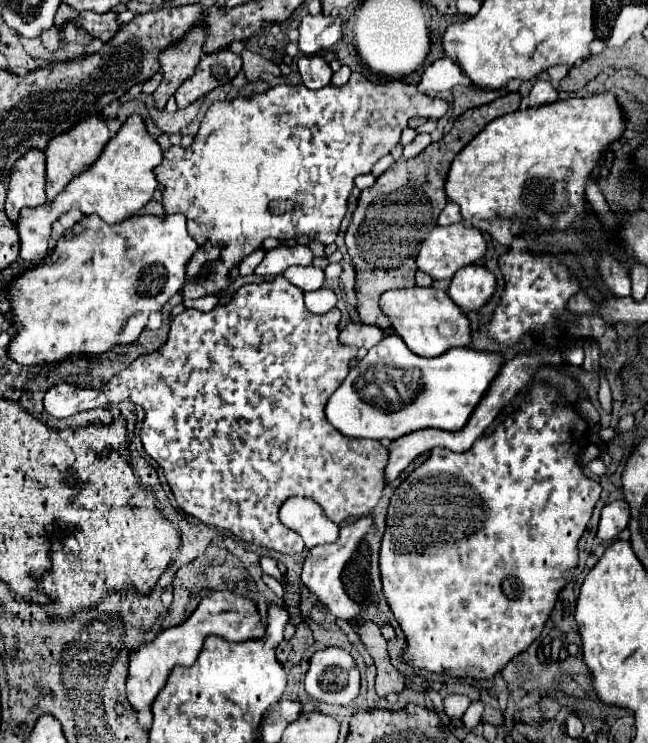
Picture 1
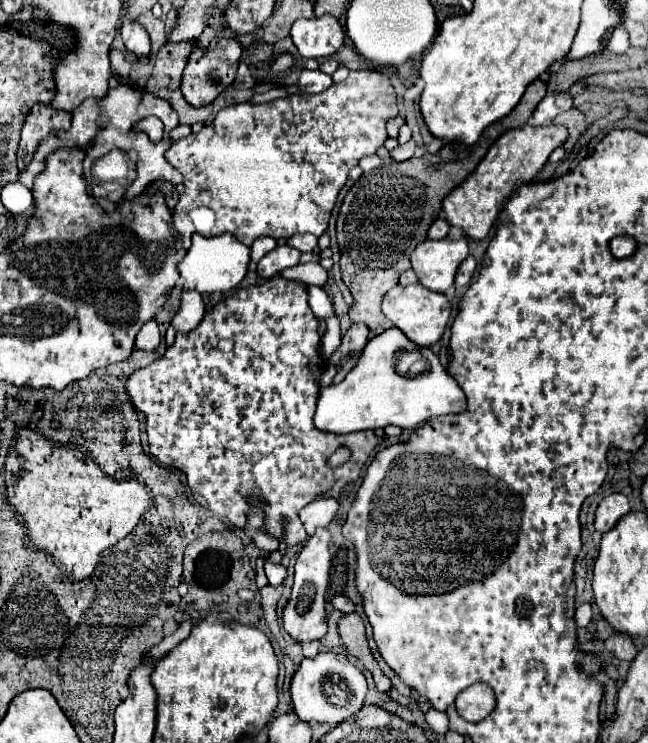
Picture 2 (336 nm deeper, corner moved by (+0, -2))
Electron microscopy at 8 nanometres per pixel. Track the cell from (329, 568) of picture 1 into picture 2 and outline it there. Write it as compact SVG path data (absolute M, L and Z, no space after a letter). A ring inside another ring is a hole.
M317 528L313 536L303 544L297 562L295 562L295 584L293 584L293 594L289 596L285 608L283 608L283 628L285 632L299 644L303 642L313 642L321 640L327 632L327 584L329 584L329 568L331 568L331 552L329 552L329 542L331 534L327 528Z

